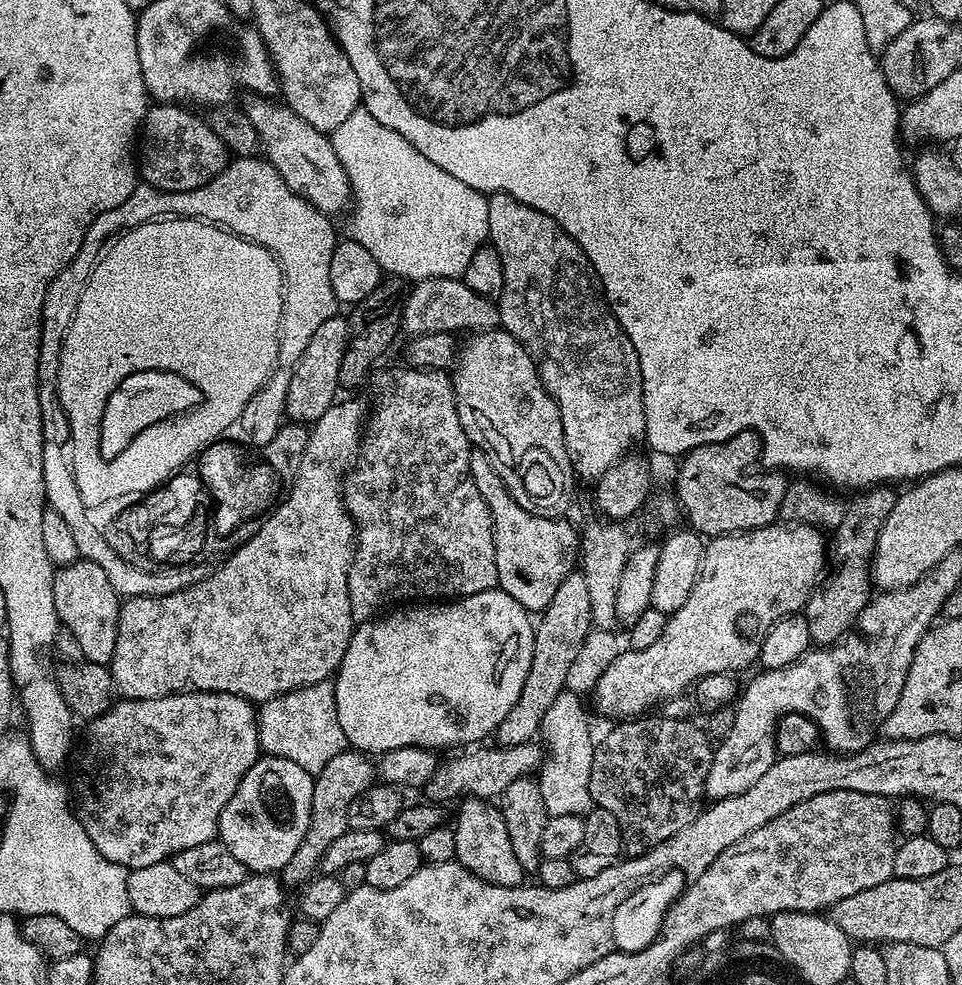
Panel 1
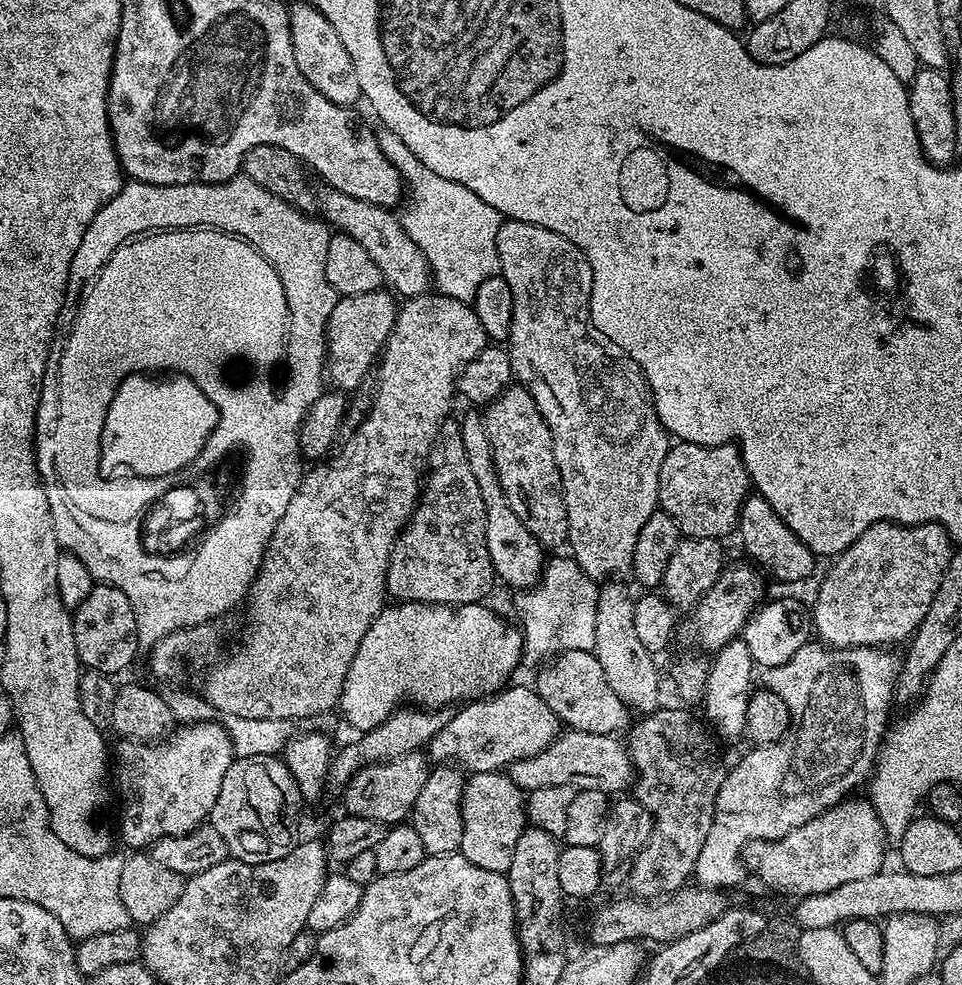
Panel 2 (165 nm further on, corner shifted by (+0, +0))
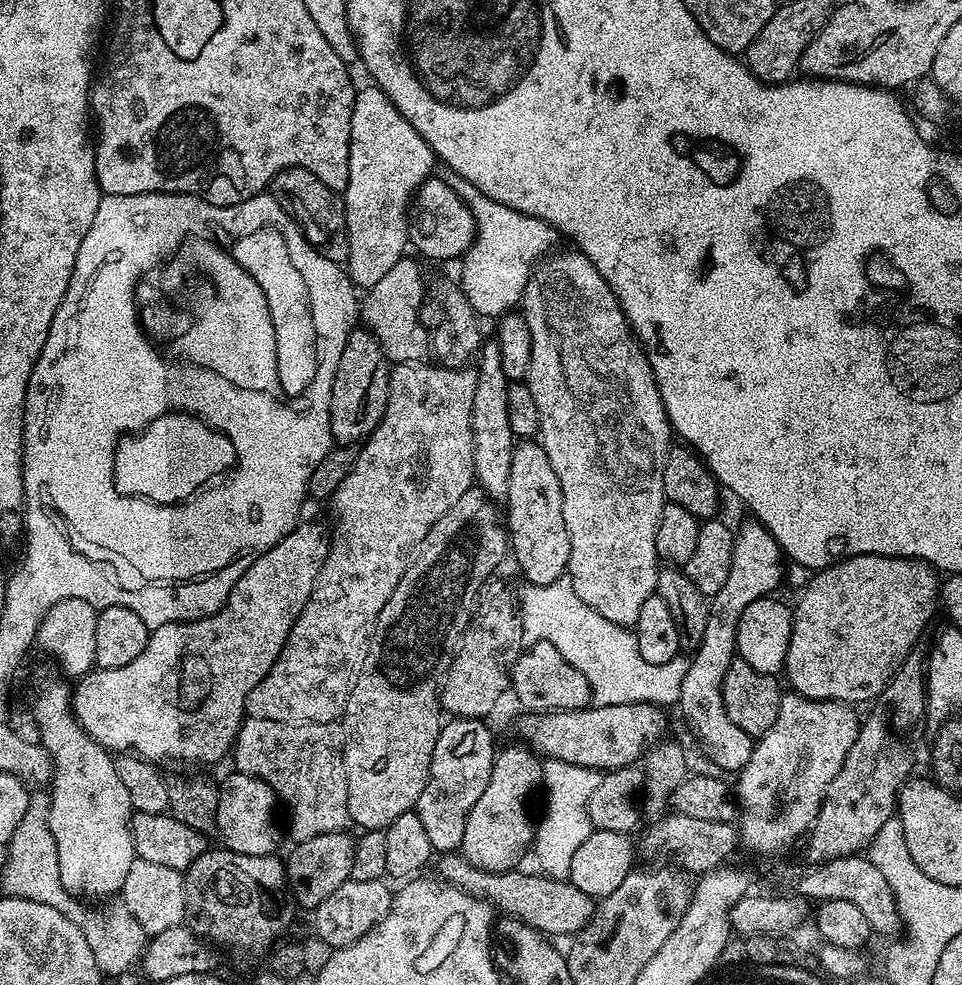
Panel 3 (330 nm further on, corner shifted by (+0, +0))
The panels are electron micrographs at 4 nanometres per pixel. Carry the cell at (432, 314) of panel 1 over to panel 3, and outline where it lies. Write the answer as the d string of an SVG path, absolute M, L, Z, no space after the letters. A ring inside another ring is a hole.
M417 362L414 364L398 364L392 368L390 394L380 425L368 435L367 440L359 445L356 461L348 469L346 478L338 486L336 493L330 498L330 505L332 504L332 512L336 515L336 521L330 524L330 543L326 562L318 574L316 585L312 587L312 593L306 602L306 606L302 606L302 614L296 619L290 630L290 638L286 638L286 646L282 650L282 654L278 654L278 662L274 662L270 674L266 674L262 678L262 682L258 682L258 686L254 686L254 690L250 690L244 707L248 716L298 724L302 722L326 722L330 724L343 717L346 702L350 702L350 690L354 690L354 682L358 682L362 662L366 662L368 640L372 637L372 627L376 625L378 614L382 614L382 606L386 606L390 594L394 594L394 586L398 586L402 574L412 563L420 545L424 543L426 534L434 526L434 522L438 522L438 518L442 518L442 514L446 514L446 510L450 510L450 506L454 506L454 502L458 502L458 498L462 498L462 494L466 494L474 487L476 471L474 470L474 426L472 425L472 419L474 418L475 385L475 371L468 366L446 368L437 366L432 362Z

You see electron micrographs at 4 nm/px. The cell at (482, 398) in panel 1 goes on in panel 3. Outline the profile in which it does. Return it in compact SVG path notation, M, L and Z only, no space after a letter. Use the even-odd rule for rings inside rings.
M524 438L513 447L510 458L510 490L506 501L506 527L510 537L510 552L516 555L516 564L527 583L546 586L565 579L570 562L570 534L566 534L566 518L562 518L562 486L546 450L535 439Z

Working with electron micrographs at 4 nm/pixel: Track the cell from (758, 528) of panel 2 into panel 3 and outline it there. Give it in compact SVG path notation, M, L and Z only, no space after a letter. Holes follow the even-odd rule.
M754 518L745 519L744 524L734 533L732 541L734 542L734 550L730 558L730 575L726 578L722 590L718 590L718 594L714 594L710 598L708 617L706 618L706 634L702 634L702 642L694 649L694 655L689 659L686 678L682 678L682 694L678 701L680 716L688 723L689 730L696 735L696 740L700 743L705 758L716 767L713 769L724 774L741 772L746 766L746 762L750 761L754 745L753 737L748 736L746 730L741 730L738 726L734 726L734 722L730 722L730 714L726 714L721 696L726 670L730 670L732 661L737 659L736 631L738 630L738 618L742 618L742 610L746 610L746 606L750 606L750 602L759 600L762 596L773 595L777 591L775 588L780 583L784 584L786 580L785 554L778 546L776 539L770 534L770 530L766 530L766 526L762 526Z

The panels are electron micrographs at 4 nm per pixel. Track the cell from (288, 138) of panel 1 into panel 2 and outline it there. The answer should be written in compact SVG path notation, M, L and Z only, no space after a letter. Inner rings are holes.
M333 190L325 191L325 193L325 196L323 193L318 200L319 211L321 213L324 211L323 219L337 233L354 238L354 242L358 242L358 246L362 246L362 250L366 250L366 254L374 258L374 266L378 266L381 277L387 283L389 280L393 284L391 287L401 297L423 296L429 291L432 274L428 270L426 258L422 250L418 250L418 246L410 242L410 236L400 225L400 217L395 211L380 208L377 204L370 202L362 202L358 198L352 198L350 194Z

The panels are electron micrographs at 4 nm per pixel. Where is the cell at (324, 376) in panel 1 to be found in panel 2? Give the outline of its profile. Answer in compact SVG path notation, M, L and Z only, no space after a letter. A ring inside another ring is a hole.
M384 291L340 296L334 310L330 310L326 333L326 380L332 383L329 385L333 389L349 390L358 387L364 375L371 368L373 371L378 357L383 353L384 343L390 338L390 330L398 311L397 297L391 291Z

